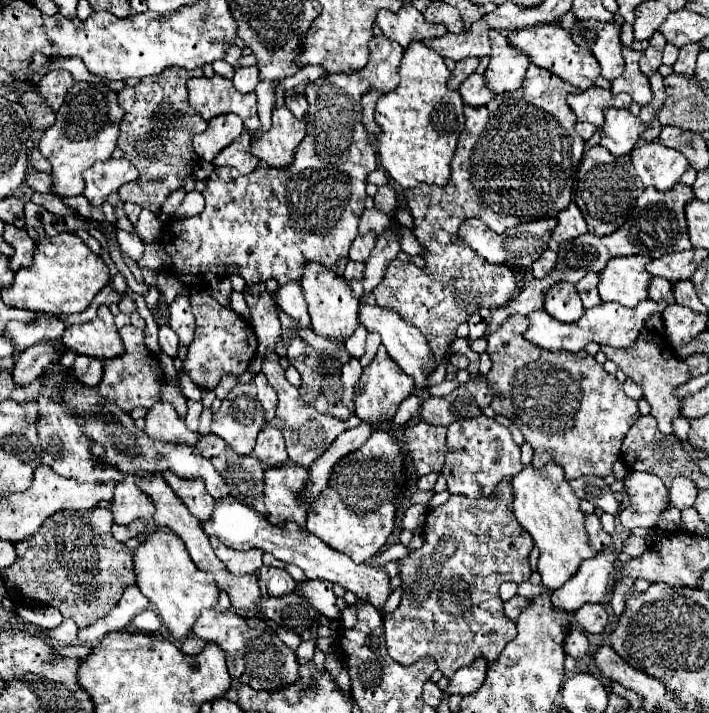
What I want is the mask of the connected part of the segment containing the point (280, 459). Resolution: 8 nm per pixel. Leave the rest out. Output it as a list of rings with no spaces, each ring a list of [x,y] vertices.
[[[266,427],[258,433],[254,457],[262,461],[266,467],[282,464],[288,459],[285,440],[278,427]]]

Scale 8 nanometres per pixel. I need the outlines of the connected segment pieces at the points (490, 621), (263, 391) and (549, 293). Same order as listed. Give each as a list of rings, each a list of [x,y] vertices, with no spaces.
[[[504,479],[504,481],[500,481],[500,485],[494,489],[492,497],[470,499],[470,497],[464,497],[464,495],[452,495],[444,505],[436,507],[434,511],[430,511],[430,513],[426,515],[426,523],[424,523],[424,527],[422,527],[422,539],[424,539],[424,541],[422,541],[422,547],[416,549],[416,551],[412,551],[408,557],[404,557],[404,559],[398,561],[398,563],[400,563],[400,573],[398,573],[398,577],[402,579],[402,589],[404,589],[402,601],[400,601],[400,605],[398,605],[398,609],[396,609],[394,613],[390,613],[390,615],[384,617],[388,653],[390,653],[390,657],[392,657],[394,661],[398,661],[400,665],[412,665],[412,663],[416,663],[420,657],[430,655],[430,657],[436,659],[438,669],[444,673],[444,677],[450,679],[460,667],[470,667],[470,665],[474,665],[478,659],[484,659],[484,661],[488,663],[488,667],[490,667],[494,661],[498,661],[498,657],[500,657],[500,653],[502,653],[506,641],[510,641],[512,637],[516,637],[516,621],[512,621],[510,617],[506,617],[506,613],[504,613],[504,601],[502,601],[500,595],[498,595],[498,587],[500,587],[504,581],[522,583],[522,581],[526,581],[526,579],[530,577],[532,569],[530,569],[530,563],[528,563],[528,555],[530,555],[530,551],[534,549],[534,541],[532,541],[530,533],[524,531],[524,527],[516,521],[516,517],[514,517],[514,513],[512,513],[512,495],[508,495],[508,493],[512,493],[512,485],[510,485],[510,479]]]
[[[258,373],[254,377],[254,383],[258,387],[258,401],[262,403],[264,411],[266,411],[266,421],[272,421],[276,417],[276,405],[278,405],[278,395],[272,389],[272,385],[268,383],[268,379],[264,377],[264,373]]]
[[[556,283],[544,291],[544,311],[562,323],[578,321],[584,313],[584,305],[574,283]]]

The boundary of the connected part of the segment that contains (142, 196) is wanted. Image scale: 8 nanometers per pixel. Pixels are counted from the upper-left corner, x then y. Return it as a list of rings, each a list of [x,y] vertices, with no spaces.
[[[164,69],[156,77],[144,77],[134,87],[124,87],[118,93],[118,101],[124,109],[124,119],[120,123],[118,147],[124,151],[124,157],[136,165],[140,177],[134,183],[128,183],[120,193],[122,201],[138,203],[142,209],[154,213],[160,211],[164,199],[186,185],[186,179],[192,175],[198,161],[192,149],[192,135],[206,129],[206,121],[190,107],[188,103],[188,79],[198,77],[202,71],[186,69]]]

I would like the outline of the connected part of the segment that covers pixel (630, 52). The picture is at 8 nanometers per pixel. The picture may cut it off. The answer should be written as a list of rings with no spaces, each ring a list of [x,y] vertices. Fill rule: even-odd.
[[[622,49],[622,55],[626,59],[626,69],[624,75],[618,77],[616,81],[612,81],[612,93],[628,93],[634,103],[638,103],[640,107],[648,105],[652,101],[652,89],[648,83],[648,77],[638,69],[638,61],[640,61],[640,51],[634,49]]]

